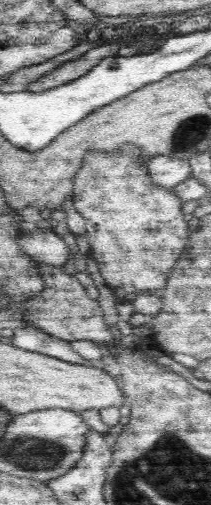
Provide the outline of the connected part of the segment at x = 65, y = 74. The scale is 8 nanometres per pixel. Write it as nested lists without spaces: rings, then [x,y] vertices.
[[[104,43],[96,48],[90,49],[85,55],[61,65],[53,72],[47,73],[42,78],[27,86],[27,90],[34,93],[42,93],[58,86],[72,83],[84,77],[90,70],[93,70],[109,54],[116,51],[112,43]]]

